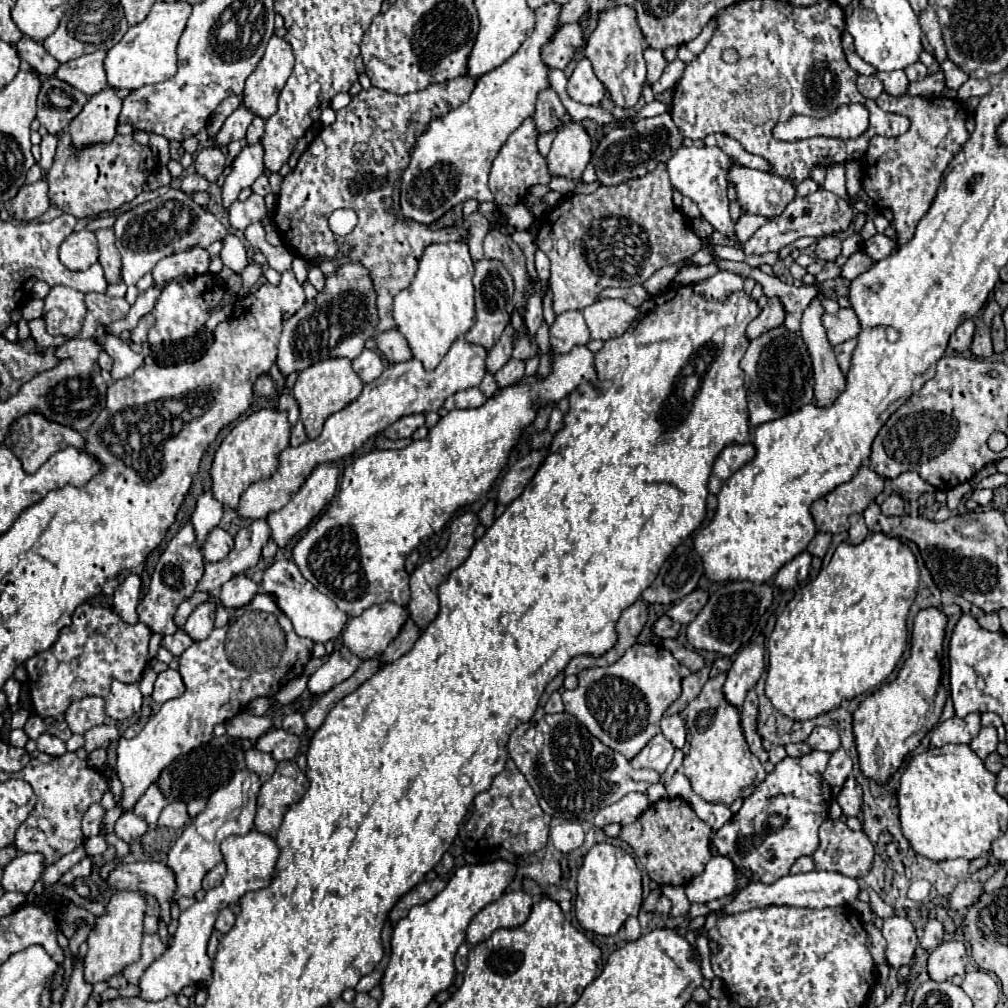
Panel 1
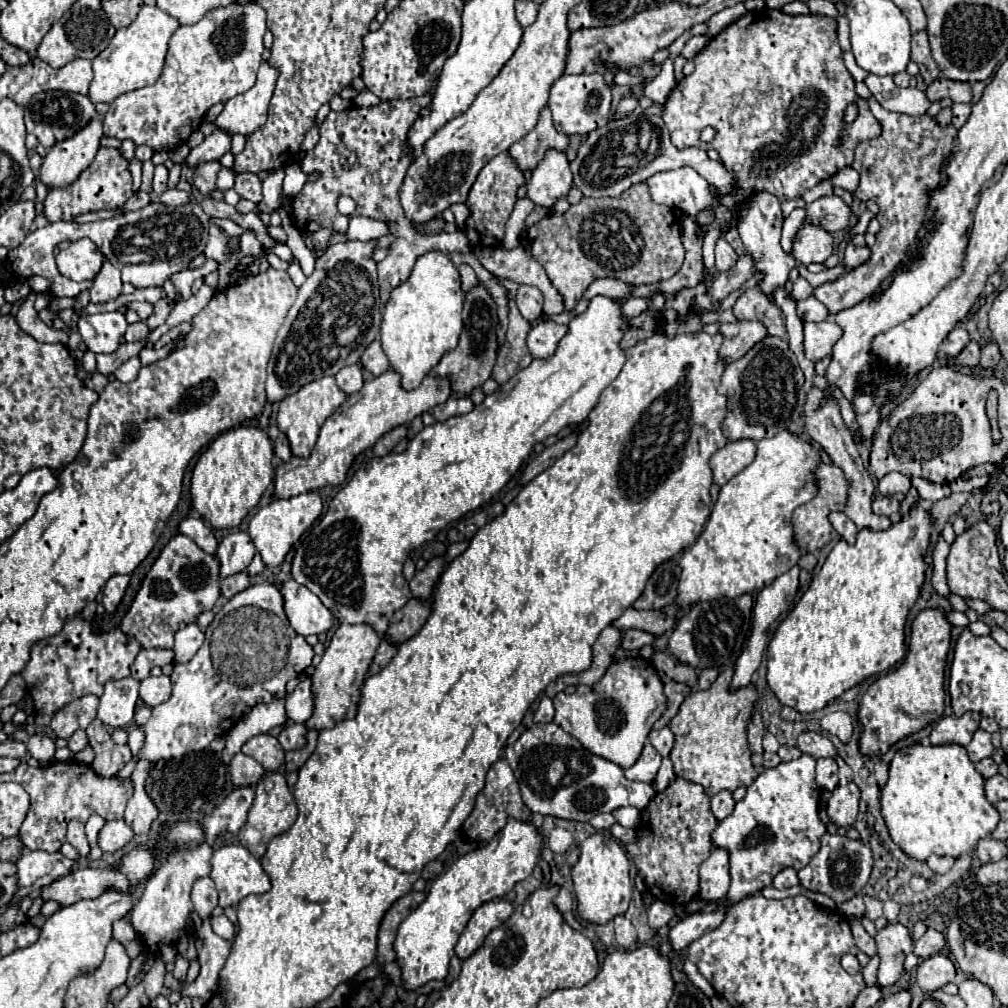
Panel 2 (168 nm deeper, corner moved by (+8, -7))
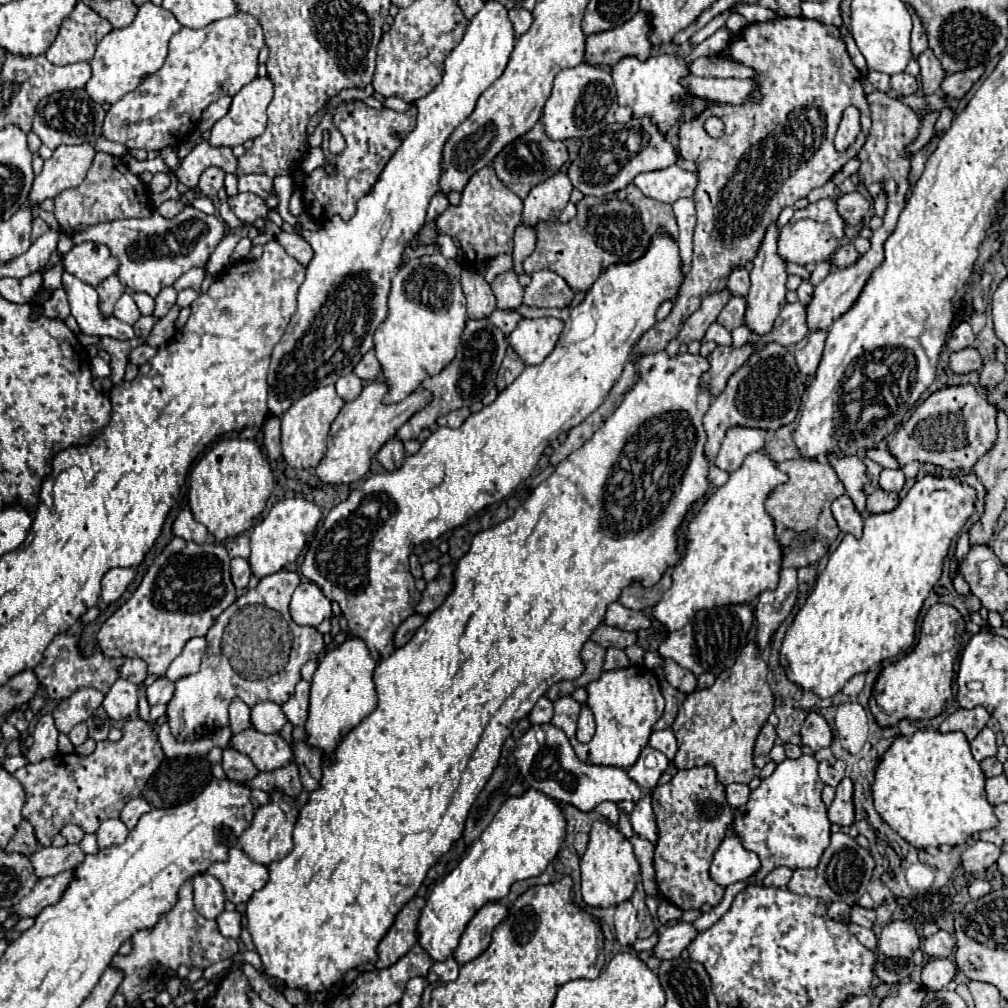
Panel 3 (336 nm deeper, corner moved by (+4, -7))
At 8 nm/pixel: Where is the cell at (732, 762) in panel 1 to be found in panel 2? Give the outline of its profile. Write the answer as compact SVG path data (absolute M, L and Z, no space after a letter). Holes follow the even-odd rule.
M725 670L709 690L693 690L679 708L679 714L669 722L669 728L675 734L675 746L671 750L675 776L703 786L709 798L721 790L735 792L743 784L751 786L751 782L757 778L745 732L747 720L753 712L753 702L757 698L755 686L751 684L731 694L731 678L733 670Z

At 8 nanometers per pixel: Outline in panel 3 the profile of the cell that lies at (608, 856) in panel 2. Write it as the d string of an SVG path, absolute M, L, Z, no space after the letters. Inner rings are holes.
M595 822L589 832L589 846L581 858L581 894L587 906L609 908L631 898L639 874L639 862L631 842L609 822Z

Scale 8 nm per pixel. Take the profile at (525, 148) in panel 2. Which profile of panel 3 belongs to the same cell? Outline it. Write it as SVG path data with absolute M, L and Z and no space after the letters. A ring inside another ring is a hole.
M537 122L527 134L519 136L517 140L513 140L511 144L507 144L491 162L497 178L513 192L517 194L521 200L527 198L529 190L541 182L545 182L547 178L551 178L553 174L559 172L559 168L567 162L569 154L563 142L559 140L551 140L547 138L547 134L543 134L543 124Z

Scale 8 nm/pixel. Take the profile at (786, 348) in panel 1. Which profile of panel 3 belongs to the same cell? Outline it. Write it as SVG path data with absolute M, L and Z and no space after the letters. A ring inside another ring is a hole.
M769 342L763 348L755 350L749 360L729 378L725 392L711 402L711 408L703 418L703 428L707 432L707 444L703 452L705 458L709 462L715 460L725 432L731 426L755 426L773 432L793 422L799 412L803 392L805 386L799 380L799 368L795 364L793 354L787 352L785 346Z

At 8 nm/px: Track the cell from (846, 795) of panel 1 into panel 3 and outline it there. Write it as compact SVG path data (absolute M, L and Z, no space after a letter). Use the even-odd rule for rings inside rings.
M843 778L839 782L835 800L829 806L827 816L837 826L851 826L853 824L853 782L851 782L851 778Z

